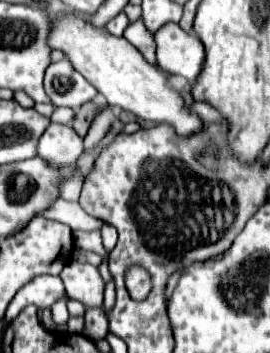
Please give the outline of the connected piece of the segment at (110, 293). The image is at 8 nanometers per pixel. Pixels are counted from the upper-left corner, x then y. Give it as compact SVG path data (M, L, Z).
M108 282L105 284L104 289L104 303L103 308L105 312L109 312L115 304L116 292L114 282Z

